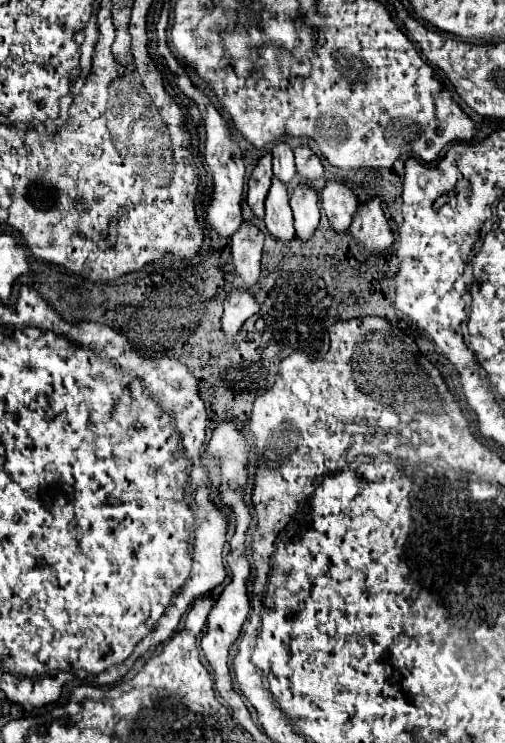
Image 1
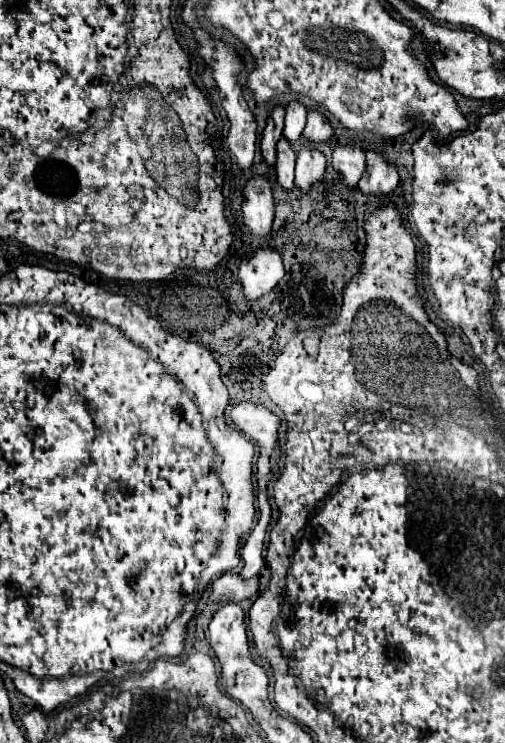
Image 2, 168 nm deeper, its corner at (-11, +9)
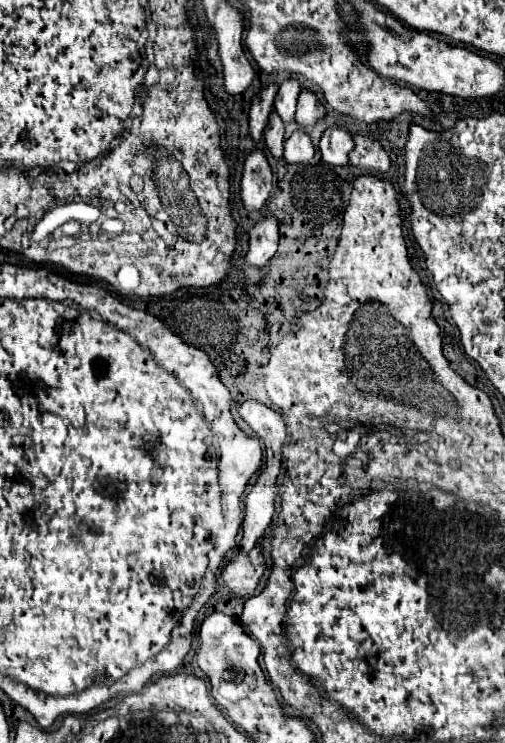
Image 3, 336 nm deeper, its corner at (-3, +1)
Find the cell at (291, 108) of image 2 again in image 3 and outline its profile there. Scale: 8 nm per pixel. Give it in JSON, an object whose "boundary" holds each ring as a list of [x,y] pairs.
{"boundary":[[[283,80],[279,86],[279,92],[275,96],[275,112],[281,116],[285,126],[295,120],[295,106],[299,92],[301,88],[297,80]]]}

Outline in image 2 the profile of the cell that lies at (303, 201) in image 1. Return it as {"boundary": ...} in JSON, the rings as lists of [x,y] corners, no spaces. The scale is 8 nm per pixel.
{"boundary":[[[303,142],[297,152],[295,164],[295,184],[303,190],[309,190],[325,174],[325,156],[313,144]]]}

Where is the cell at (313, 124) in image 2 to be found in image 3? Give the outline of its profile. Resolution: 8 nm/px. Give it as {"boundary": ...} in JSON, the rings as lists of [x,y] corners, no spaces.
{"boundary":[[[303,90],[299,94],[297,114],[295,114],[295,122],[299,124],[299,128],[311,130],[323,118],[325,118],[325,108],[319,104],[315,94],[311,94],[309,90]]]}

